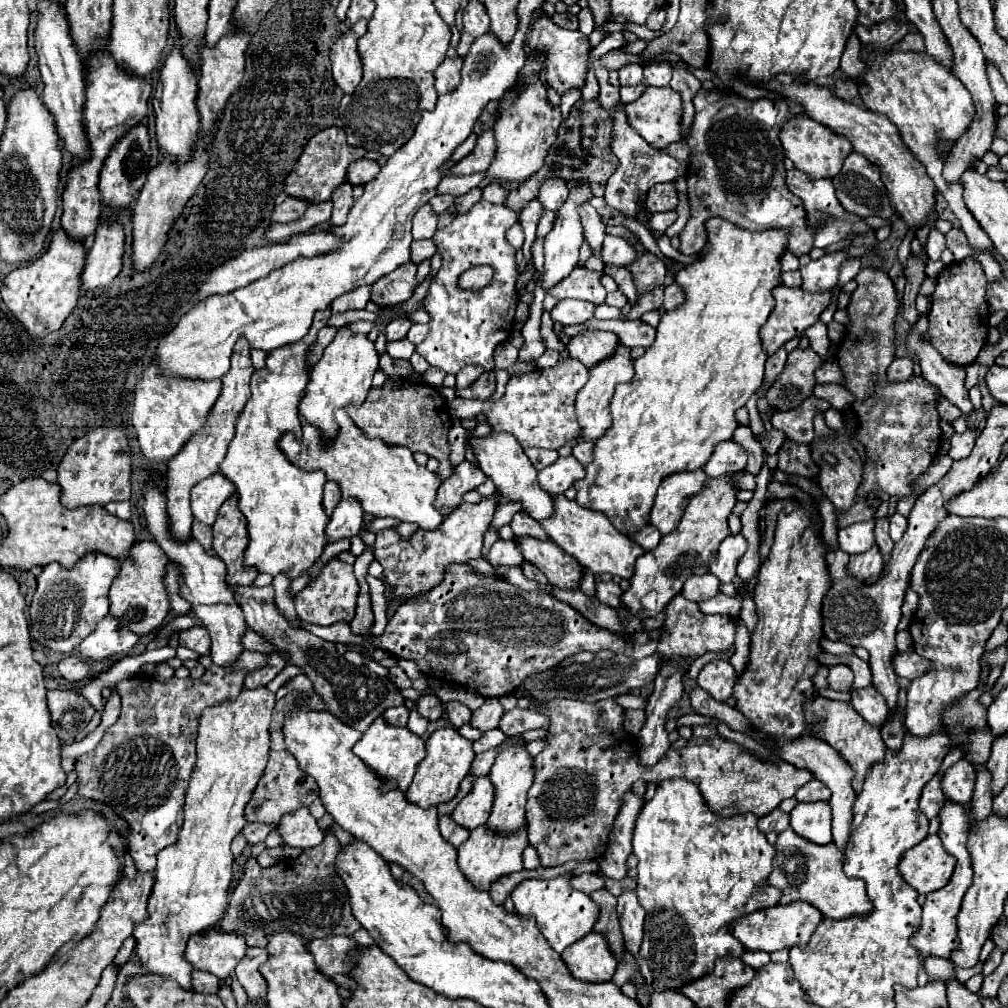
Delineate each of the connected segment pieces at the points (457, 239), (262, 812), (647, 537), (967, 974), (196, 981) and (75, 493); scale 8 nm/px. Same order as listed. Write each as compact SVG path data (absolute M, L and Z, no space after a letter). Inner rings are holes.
M479 200L467 214L455 218L449 226L435 232L433 242L443 256L443 264L425 298L425 310L431 316L431 330L429 336L417 346L417 352L431 366L449 374L459 374L459 370L465 366L479 366L483 370L493 368L493 352L497 344L509 340L513 332L515 306L519 302L515 290L515 248L505 238L505 232L517 220L517 214L509 212L509 208ZM479 264L493 266L493 282L475 292L461 290L457 286L459 274Z
M271 750L265 772L263 772L247 808L245 808L245 820L269 824L269 826L279 826L279 822L285 814L295 812L303 806L311 806L317 798L319 798L317 782L299 770L297 760L293 760L293 756L287 750L279 750L279 752Z
M647 524L639 534L633 536L633 540L635 540L637 544L641 544L645 550L653 550L653 548L659 544L661 534L657 532L657 528L653 528L651 524Z
M979 961L973 968L964 969L955 967L955 978L965 983L969 978L982 972L983 962Z
M193 972L193 988L201 994L217 994L219 992L219 978L209 972Z
M95 428L89 434L85 434L83 438L75 440L71 444L71 448L67 450L67 454L63 456L59 468L59 486L63 488L61 492L61 502L65 508L79 508L79 506L91 506L91 504L99 504L105 506L109 502L117 502L117 500L129 500L131 496L131 448L127 442L127 436L119 430L119 428Z

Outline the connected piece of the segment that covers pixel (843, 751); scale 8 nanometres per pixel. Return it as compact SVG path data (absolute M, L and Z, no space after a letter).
M815 696L813 700L809 700L805 704L805 716L807 716L809 724L825 720L825 726L823 726L821 732L817 732L817 736L823 738L827 744L831 744L849 762L849 766L855 770L853 790L855 790L855 794L859 794L869 768L877 762L883 762L885 752L887 752L885 742L881 740L879 728L865 724L865 720L861 720L861 716L849 704L839 702L839 700L829 700L829 698L823 698L823 696Z

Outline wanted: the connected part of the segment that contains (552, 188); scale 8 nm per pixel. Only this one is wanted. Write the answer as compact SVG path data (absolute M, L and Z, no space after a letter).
M549 178L541 184L537 198L545 210L557 210L565 202L567 194L569 194L569 188L563 178Z

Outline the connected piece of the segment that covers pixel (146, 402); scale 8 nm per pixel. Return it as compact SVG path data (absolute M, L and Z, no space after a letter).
M149 366L135 388L133 426L141 452L151 462L167 462L181 452L181 448L205 428L211 408L221 396L221 380L173 380L159 376L155 366Z

